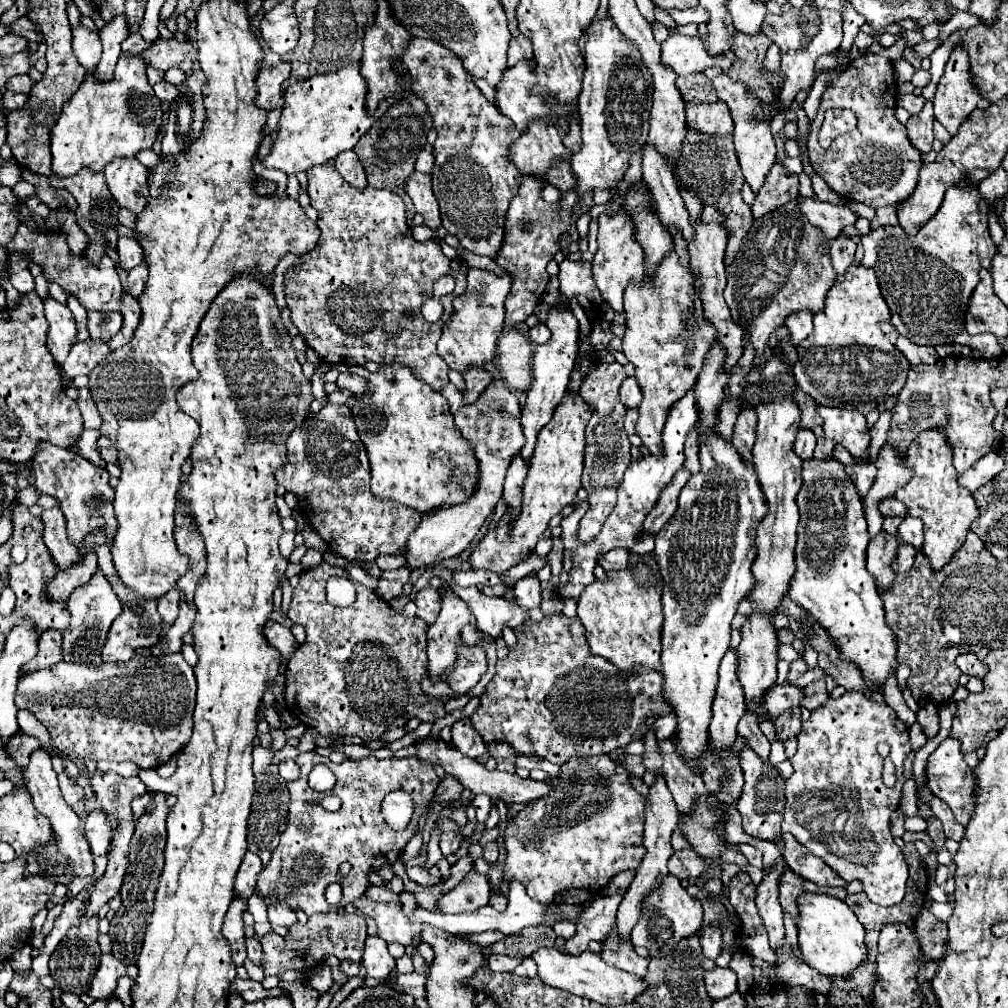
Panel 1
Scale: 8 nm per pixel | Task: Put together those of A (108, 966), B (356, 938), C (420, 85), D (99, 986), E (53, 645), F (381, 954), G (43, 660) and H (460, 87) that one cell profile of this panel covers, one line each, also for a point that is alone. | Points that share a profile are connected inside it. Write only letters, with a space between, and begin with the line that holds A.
A D
B
C H
E G
F

